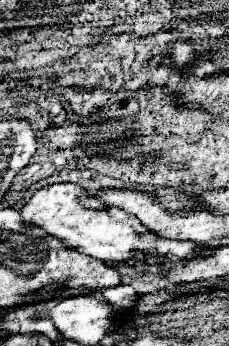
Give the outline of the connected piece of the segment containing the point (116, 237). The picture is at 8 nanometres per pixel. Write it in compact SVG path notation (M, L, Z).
M55 183L35 191L29 203L21 209L25 223L33 223L45 229L49 235L63 241L69 249L79 249L85 255L91 255L101 261L125 263L125 261L141 261L147 255L165 255L165 257L191 257L197 251L207 249L205 245L193 245L191 241L173 241L159 237L145 229L137 217L129 213L121 213L121 209L89 209L79 203L79 197L89 195L81 185L73 183Z

